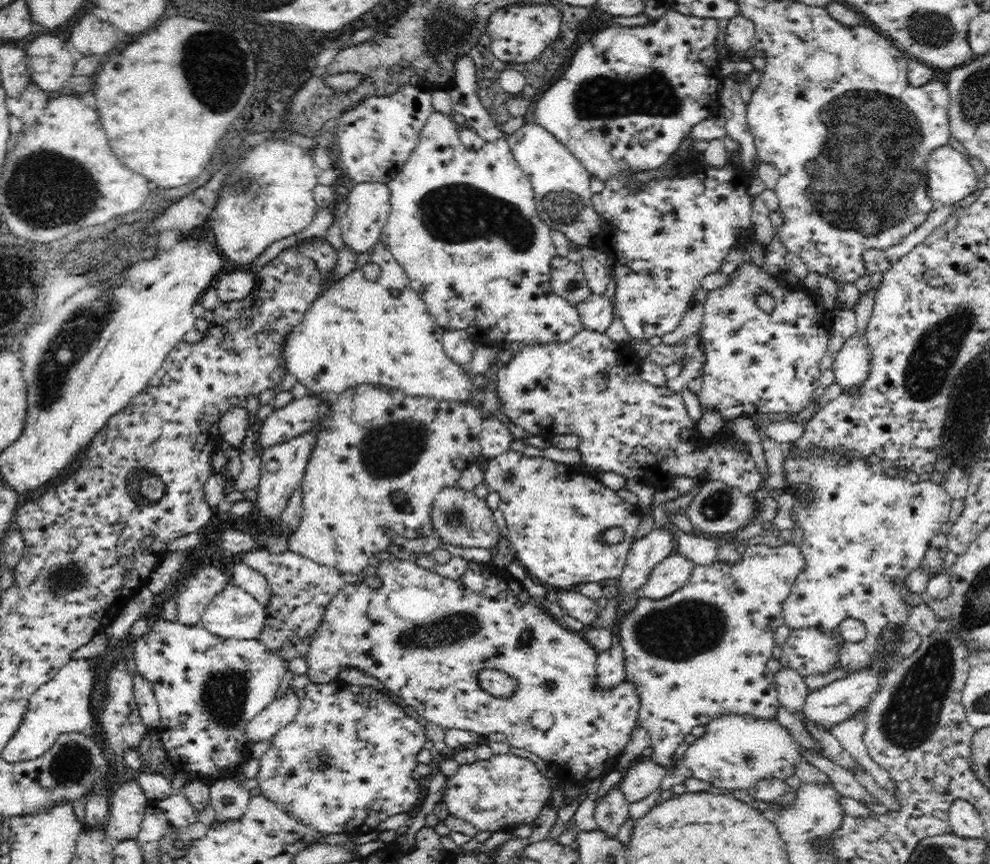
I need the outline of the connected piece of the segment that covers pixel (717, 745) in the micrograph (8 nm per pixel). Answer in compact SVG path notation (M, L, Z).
M722 715L706 726L705 734L689 744L683 762L693 778L710 782L724 791L744 790L760 778L775 776L785 780L792 776L798 762L804 761L800 748L777 720L768 722L745 718L744 715Z

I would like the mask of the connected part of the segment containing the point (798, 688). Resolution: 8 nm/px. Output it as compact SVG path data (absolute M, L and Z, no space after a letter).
M782 667L775 674L775 689L782 707L792 714L802 712L809 691L797 670Z

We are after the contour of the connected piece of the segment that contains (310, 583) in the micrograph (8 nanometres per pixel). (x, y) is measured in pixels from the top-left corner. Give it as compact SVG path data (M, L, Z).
M257 550L245 554L246 556L240 560L249 568L261 572L270 583L269 589L272 592L270 606L265 610L267 613L265 628L260 633L259 641L285 662L290 662L294 657L304 657L327 607L345 586L343 573L290 550L279 553Z

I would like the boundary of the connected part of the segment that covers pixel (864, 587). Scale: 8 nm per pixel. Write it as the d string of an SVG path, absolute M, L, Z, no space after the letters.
M788 443L783 445L783 458L782 469L784 469L784 489L788 489L789 493L793 496L793 506L790 511L790 516L796 522L796 526L802 528L804 531L803 541L799 545L800 552L805 560L804 568L796 576L796 580L791 589L791 594L783 603L783 618L786 626L790 629L818 629L822 633L833 637L835 628L839 628L840 624L848 619L853 618L859 620L866 627L866 636L864 642L852 643L844 640L844 644L839 646L839 658L837 663L834 664L834 669L842 668L847 675L854 674L859 670L864 670L869 667L869 664L874 662L874 658L881 656L884 664L882 664L882 674L878 678L882 679L887 675L891 669L890 664L893 662L895 656L898 655L898 646L900 646L901 636L908 630L908 620L910 620L910 610L912 606L905 600L906 596L910 594L908 588L908 575L921 566L927 553L930 541L935 534L940 533L942 524L948 522L948 514L951 509L952 498L947 493L947 490L932 481L920 481L919 483L911 483L908 480L901 479L900 477L894 478L886 475L884 469L880 466L879 460L874 457L857 458L857 456L845 456L837 450L832 450L825 454L825 450L817 450L814 448L816 454L799 454L799 450L795 448L795 444Z

